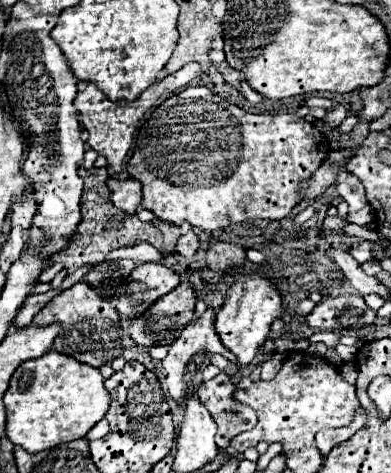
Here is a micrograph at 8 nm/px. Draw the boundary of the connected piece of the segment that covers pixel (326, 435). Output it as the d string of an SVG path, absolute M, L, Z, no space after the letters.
M361 407L359 411L355 411L355 417L353 417L353 421L347 427L321 429L315 437L316 446L322 455L328 455L335 445L339 445L339 443L347 441L349 437L353 437L365 423L367 423L367 411Z

